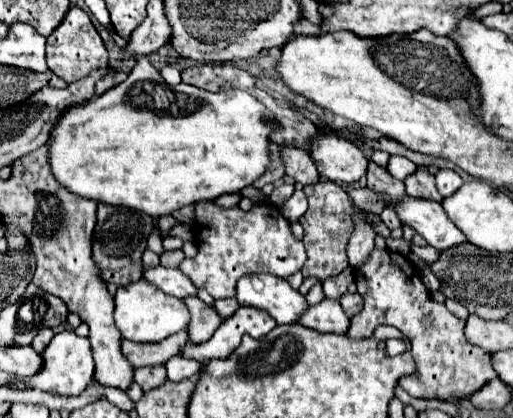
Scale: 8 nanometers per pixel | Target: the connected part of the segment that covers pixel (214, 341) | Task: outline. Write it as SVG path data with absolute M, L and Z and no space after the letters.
M240 307L234 317L224 319L224 323L216 329L210 341L202 345L186 345L186 349L180 353L190 359L198 361L210 361L210 359L226 359L242 341L244 335L250 335L252 339L260 339L266 333L270 333L276 327L276 321L262 309L254 307Z

